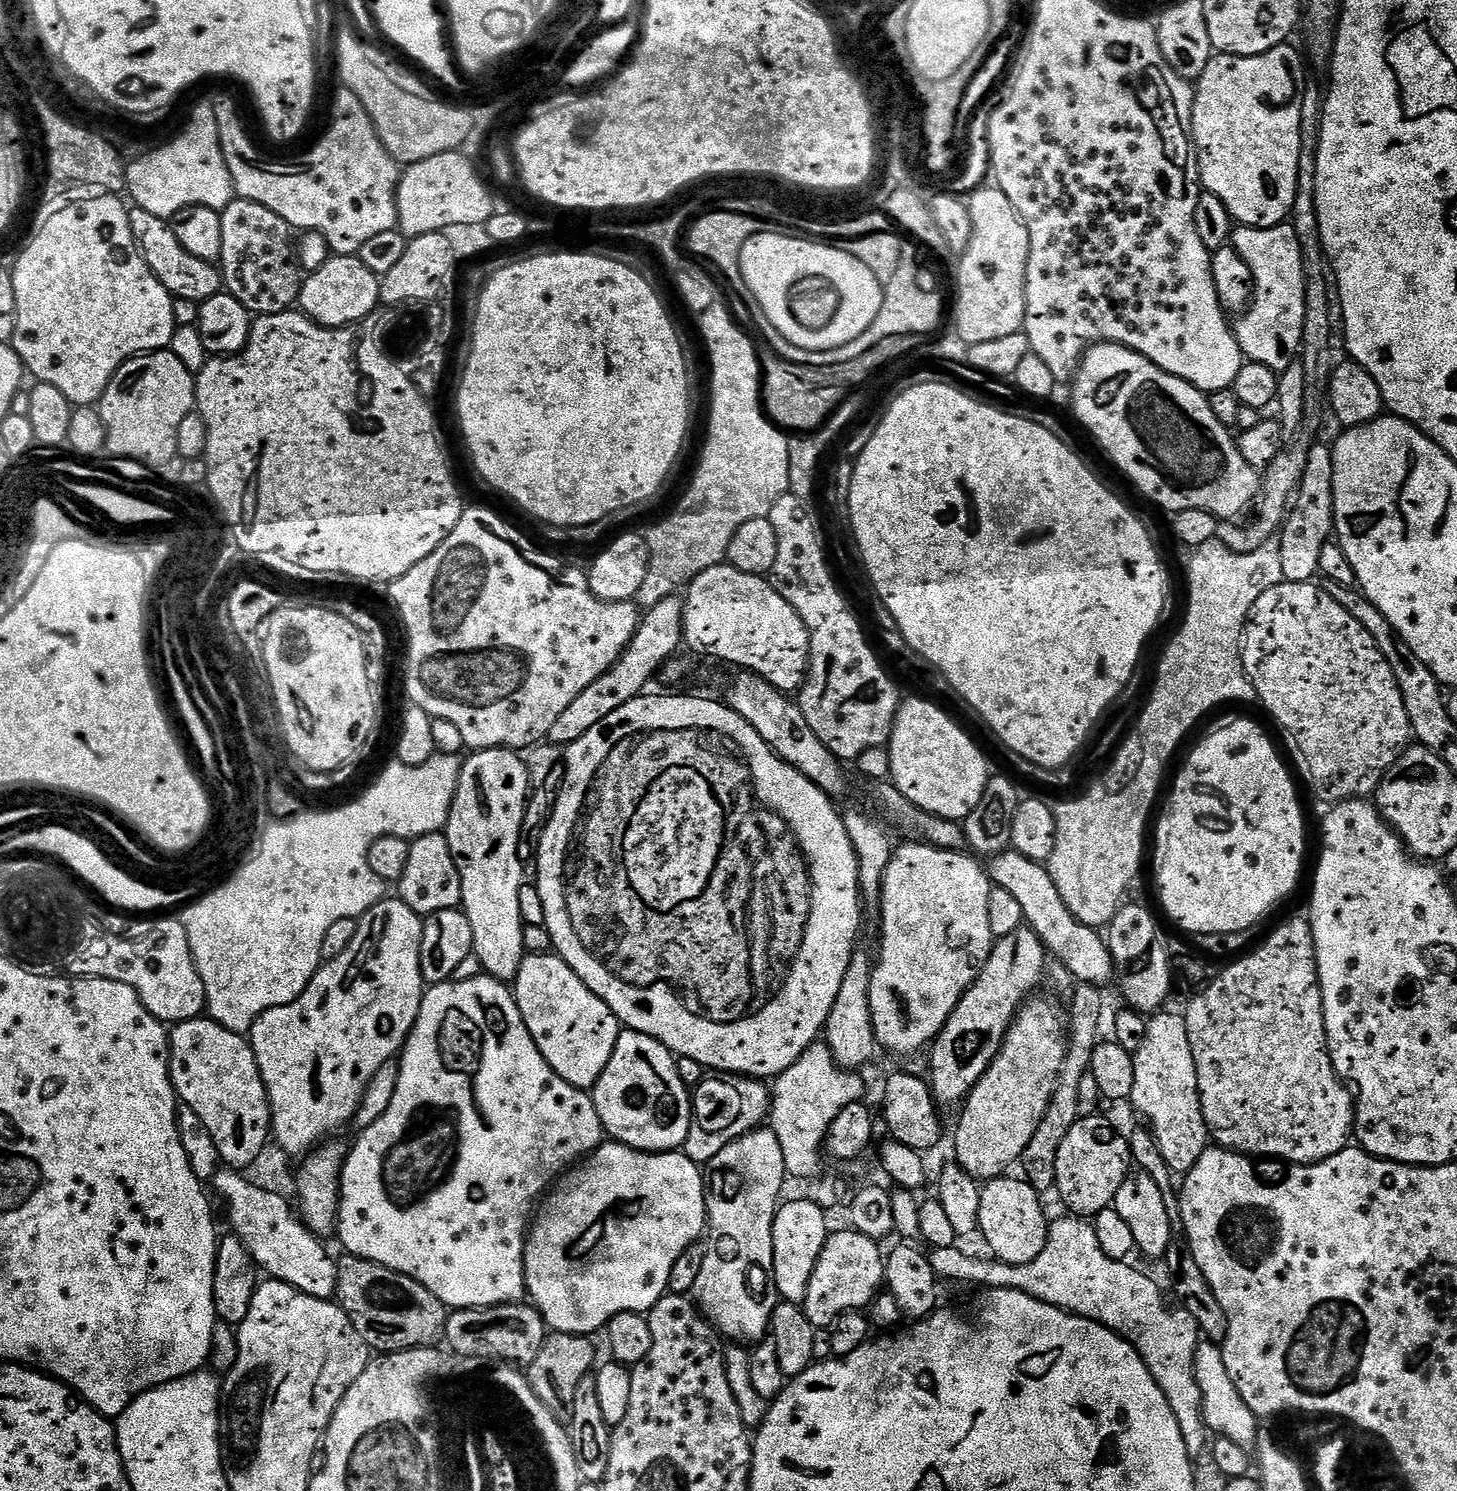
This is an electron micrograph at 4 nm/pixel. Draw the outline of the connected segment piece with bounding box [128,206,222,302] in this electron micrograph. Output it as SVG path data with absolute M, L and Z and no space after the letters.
M132 206L128 208L128 217L130 218L130 230L134 234L134 242L138 250L144 256L146 266L166 286L166 290L174 298L190 298L197 302L214 298L222 292L222 281L220 278L220 269L211 260L194 258L182 242L174 234L174 230L169 221L163 216L150 214L150 210Z

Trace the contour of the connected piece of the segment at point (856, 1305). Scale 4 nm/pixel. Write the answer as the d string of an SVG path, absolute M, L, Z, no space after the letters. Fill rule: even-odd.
M855 1230L833 1231L824 1243L822 1254L814 1266L808 1293L802 1305L806 1318L817 1330L828 1330L848 1312L867 1309L885 1287L885 1253L877 1241Z

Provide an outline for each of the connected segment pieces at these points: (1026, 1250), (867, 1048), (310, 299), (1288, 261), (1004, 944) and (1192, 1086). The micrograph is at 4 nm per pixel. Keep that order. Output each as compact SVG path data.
M997 1178L989 1180L980 1189L980 1230L986 1234L991 1249L994 1250L995 1259L1004 1264L1029 1264L1042 1254L1042 1250L1048 1241L1048 1230L1050 1221L1043 1216L1040 1205L1041 1193L1031 1187L1024 1178L1019 1180L1008 1180L1009 1178Z
M863 950L852 954L852 961L847 967L842 987L834 1000L834 1007L824 1024L823 1037L825 1044L834 1054L835 1061L849 1070L860 1070L878 1053L876 1035L873 1032L872 1015L870 1014L870 982L872 981L873 957Z
M329 255L325 264L318 270L307 273L300 287L299 311L315 324L324 328L346 328L359 325L380 304L381 277L376 276L366 266L362 266L359 255Z
M1291 223L1269 228L1237 227L1231 233L1231 247L1242 254L1250 274L1254 274L1252 302L1235 321L1234 331L1240 351L1251 363L1270 366L1278 374L1297 363L1302 352L1302 322L1306 318L1306 282L1302 270L1302 250Z
M1025 926L1014 934L1001 936L992 945L992 953L986 962L986 966L980 971L980 977L966 990L966 994L954 1006L954 1014L946 1022L946 1026L930 1045L932 1052L932 1076L930 1083L932 1095L936 1097L936 1103L940 1106L944 1104L959 1105L967 1097L979 1080L986 1074L986 1070L994 1062L994 1058L1000 1053L1000 1048L1004 1044L1004 1035L1008 1033L1008 1027L1012 1025L1017 1012L1024 1007L1026 1001L1033 995L1032 992L1043 981L1046 976L1046 949L1039 940L1038 934L1032 932L1031 928Z
M1162 1010L1153 1013L1148 1019L1145 1041L1137 1052L1134 1060L1134 1090L1131 1091L1131 1105L1144 1116L1150 1130L1159 1143L1162 1156L1173 1173L1186 1174L1198 1162L1209 1145L1210 1137L1201 1112L1200 1091L1197 1084L1197 1067L1194 1066L1193 1050L1190 1049L1189 1034L1186 1022L1181 1013Z

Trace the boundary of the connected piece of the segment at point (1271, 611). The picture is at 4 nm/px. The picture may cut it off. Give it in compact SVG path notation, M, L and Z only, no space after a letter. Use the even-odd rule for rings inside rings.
M1285 582L1278 586L1270 586L1270 590L1266 590L1266 594L1262 594L1262 598L1258 598L1258 602L1254 602L1248 615L1248 621L1244 623L1244 636L1240 640L1240 657L1244 663L1246 674L1256 691L1256 700L1264 703L1264 708L1272 715L1273 722L1284 731L1284 744L1288 747L1289 754L1292 755L1291 763L1294 768L1294 763L1296 763L1295 771L1298 776L1298 771L1300 771L1299 779L1302 784L1302 779L1304 779L1305 786L1324 803L1324 806L1331 806L1341 804L1343 800L1371 797L1388 768L1394 766L1404 749L1409 747L1413 735L1410 718L1406 718L1406 706L1402 703L1402 690L1398 690L1398 682L1394 678L1394 670L1390 670L1390 662L1386 662L1386 658L1382 658L1382 650L1378 650L1374 638L1370 638L1370 634L1366 634L1362 622L1358 622L1358 618L1354 618L1348 613L1347 607L1341 601L1339 604L1327 592L1327 590L1329 591L1327 587L1319 588L1318 585L1319 583L1316 582L1306 584Z

